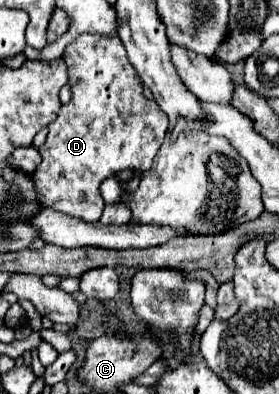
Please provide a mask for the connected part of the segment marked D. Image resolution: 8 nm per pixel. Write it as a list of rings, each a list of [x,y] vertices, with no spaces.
[[[81,35],[77,43],[71,43],[65,49],[63,61],[69,69],[69,87],[73,97],[67,105],[61,107],[57,119],[49,125],[49,135],[39,147],[43,161],[33,173],[33,179],[43,207],[51,207],[83,221],[99,221],[105,207],[105,201],[99,193],[101,181],[123,169],[141,173],[147,171],[165,139],[169,119],[155,101],[145,99],[143,83],[137,71],[133,71],[133,65],[127,61],[125,47],[119,39],[97,39],[97,35]]]

